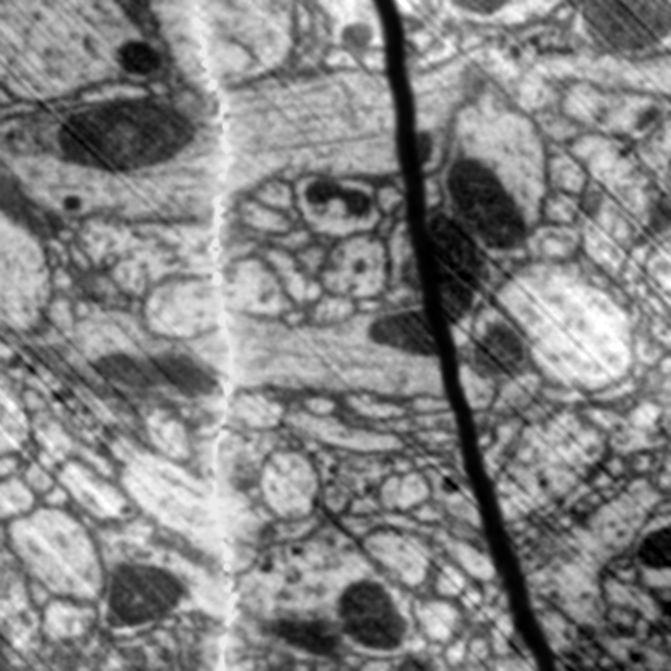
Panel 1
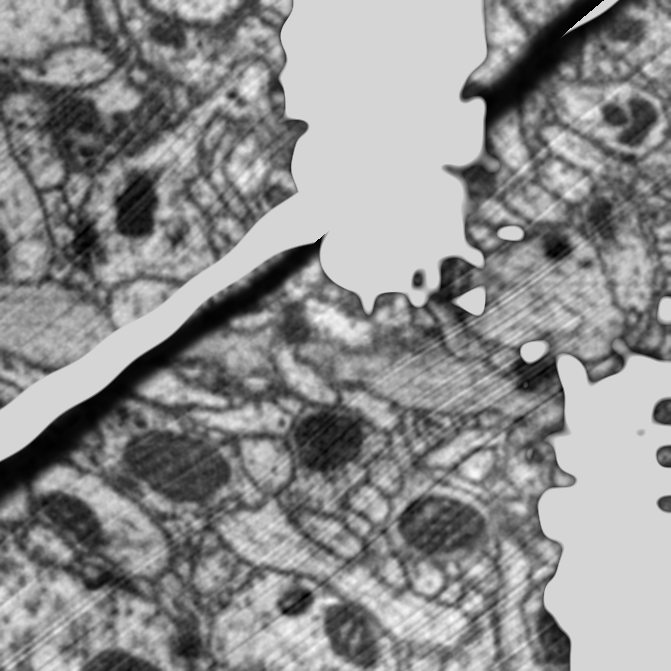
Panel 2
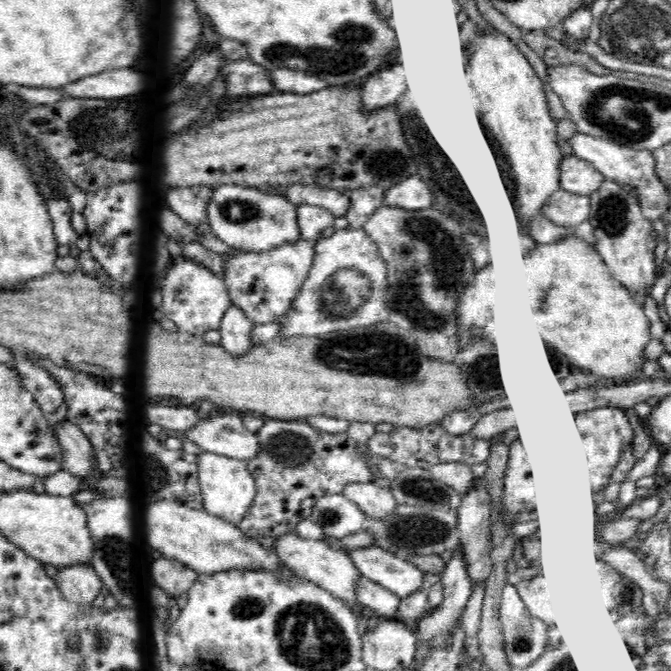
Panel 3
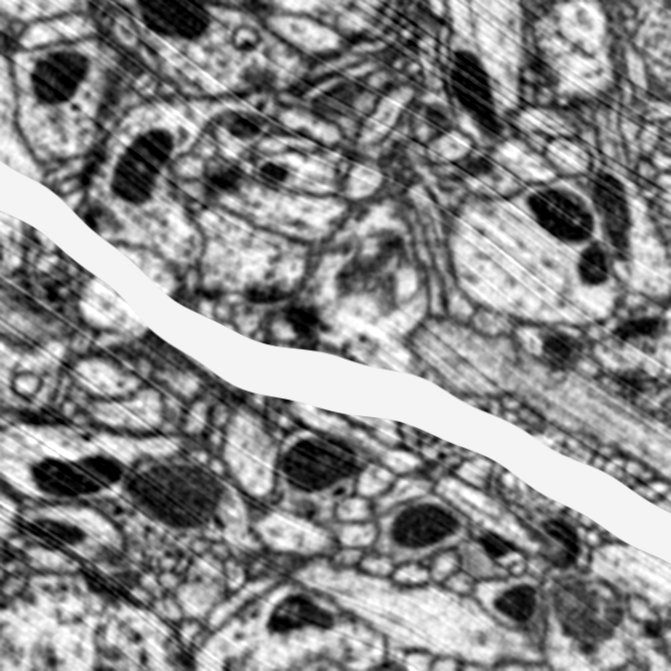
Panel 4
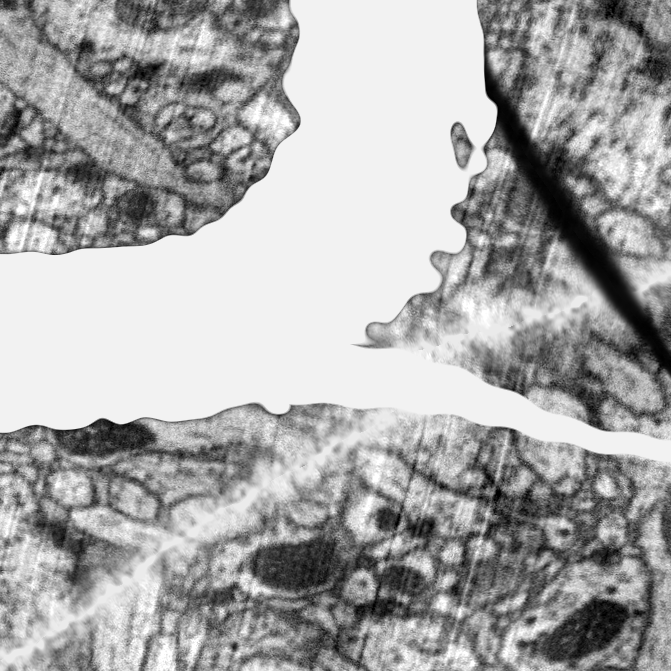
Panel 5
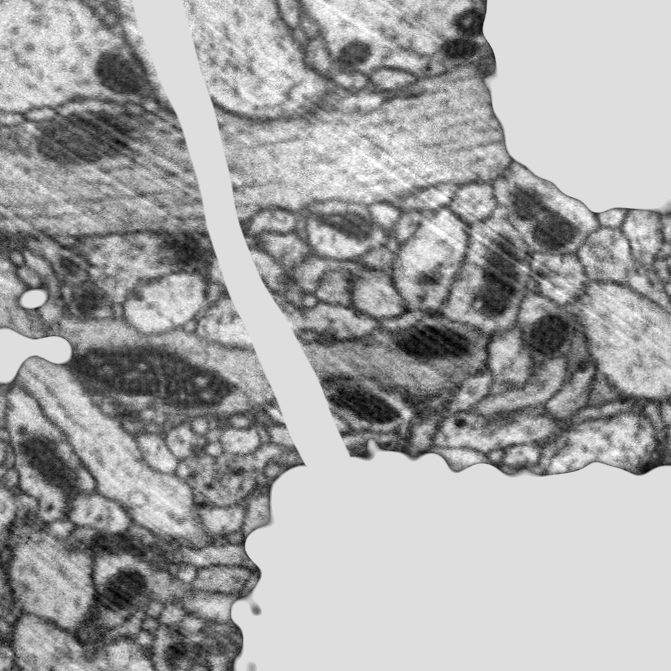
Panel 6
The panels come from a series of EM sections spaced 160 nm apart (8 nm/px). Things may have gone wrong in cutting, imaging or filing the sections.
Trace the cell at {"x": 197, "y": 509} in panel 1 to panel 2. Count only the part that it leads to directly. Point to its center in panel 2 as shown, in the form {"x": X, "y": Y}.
{"x": 266, "y": 538}

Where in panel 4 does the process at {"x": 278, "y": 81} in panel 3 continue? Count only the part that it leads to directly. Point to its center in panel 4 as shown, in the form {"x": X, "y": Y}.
{"x": 315, "y": 40}

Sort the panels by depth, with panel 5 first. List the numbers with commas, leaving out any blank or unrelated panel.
5, 4, 2, 3, 1, 6

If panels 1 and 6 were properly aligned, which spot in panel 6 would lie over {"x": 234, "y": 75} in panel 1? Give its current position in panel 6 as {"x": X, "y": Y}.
{"x": 232, "y": 86}

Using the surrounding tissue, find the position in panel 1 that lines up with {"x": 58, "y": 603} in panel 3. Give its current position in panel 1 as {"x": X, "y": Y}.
{"x": 50, "y": 611}

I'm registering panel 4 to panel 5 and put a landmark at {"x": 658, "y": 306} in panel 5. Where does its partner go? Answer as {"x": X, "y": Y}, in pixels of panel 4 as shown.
{"x": 5, "y": 467}

